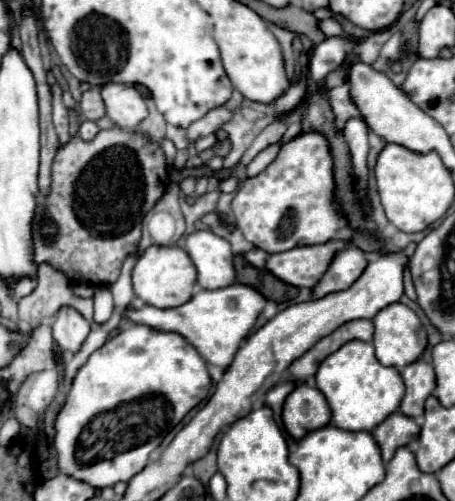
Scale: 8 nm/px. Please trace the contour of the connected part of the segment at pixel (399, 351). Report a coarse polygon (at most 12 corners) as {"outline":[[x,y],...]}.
{"outline":[[392,303],[372,319],[382,365],[402,369],[428,345],[420,317]]}

